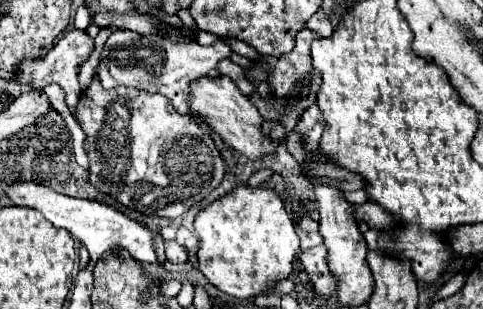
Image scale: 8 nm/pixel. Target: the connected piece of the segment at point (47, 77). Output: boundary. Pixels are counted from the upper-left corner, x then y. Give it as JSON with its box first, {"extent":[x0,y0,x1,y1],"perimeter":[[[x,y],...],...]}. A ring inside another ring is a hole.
{"extent":[16,28,94,114],"perimeter":[[[74,28],[74,30],[66,32],[66,34],[62,36],[62,40],[58,40],[58,44],[48,52],[48,56],[46,56],[44,60],[36,60],[36,62],[28,60],[28,62],[24,62],[24,64],[20,66],[22,72],[20,72],[20,76],[18,76],[16,82],[32,82],[36,88],[44,88],[44,86],[48,86],[48,84],[52,84],[52,82],[60,84],[60,86],[64,88],[66,96],[68,96],[68,108],[70,108],[70,112],[74,114],[76,104],[78,104],[78,98],[80,98],[78,70],[80,70],[80,64],[84,64],[84,62],[88,60],[88,56],[90,56],[92,50],[94,50],[94,40],[92,40],[92,36],[88,36],[86,30]]]}

